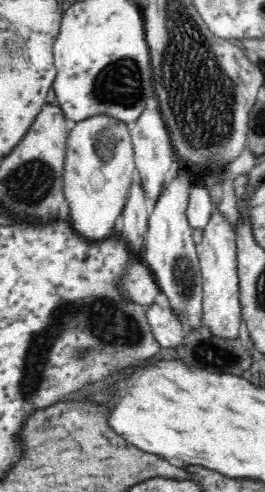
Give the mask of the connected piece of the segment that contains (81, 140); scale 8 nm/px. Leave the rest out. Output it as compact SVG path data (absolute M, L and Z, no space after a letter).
M91 114L76 121L75 127L68 131L64 157L64 196L70 204L68 217L73 228L92 241L101 241L114 232L115 221L133 183L136 163L127 124L109 114Z

